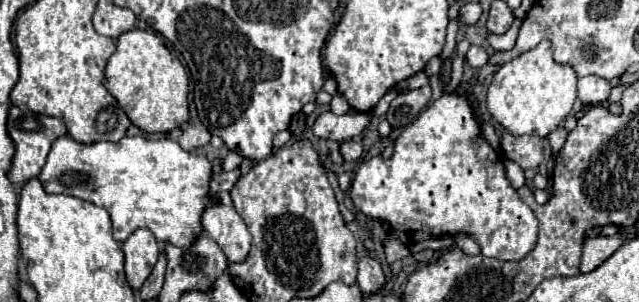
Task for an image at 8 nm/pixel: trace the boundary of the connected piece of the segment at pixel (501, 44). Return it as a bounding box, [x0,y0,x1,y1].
[488,20,522,50]

